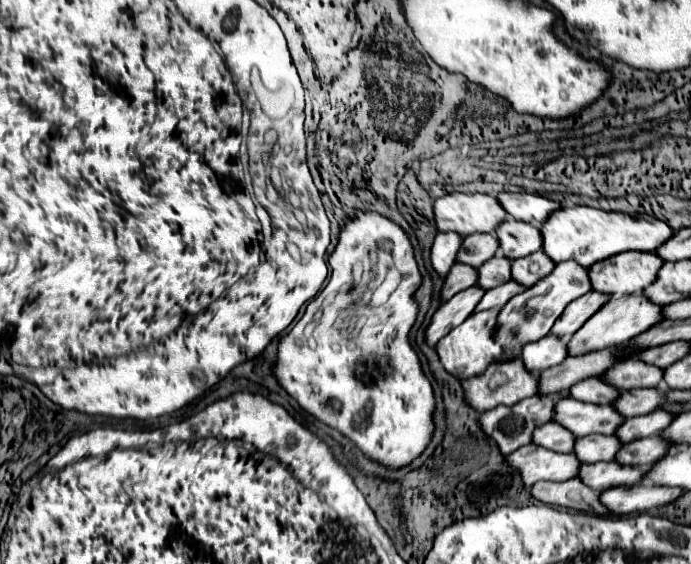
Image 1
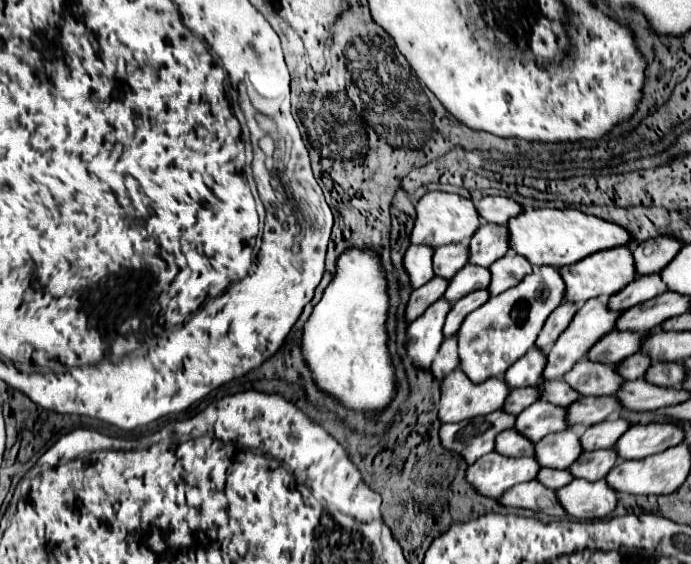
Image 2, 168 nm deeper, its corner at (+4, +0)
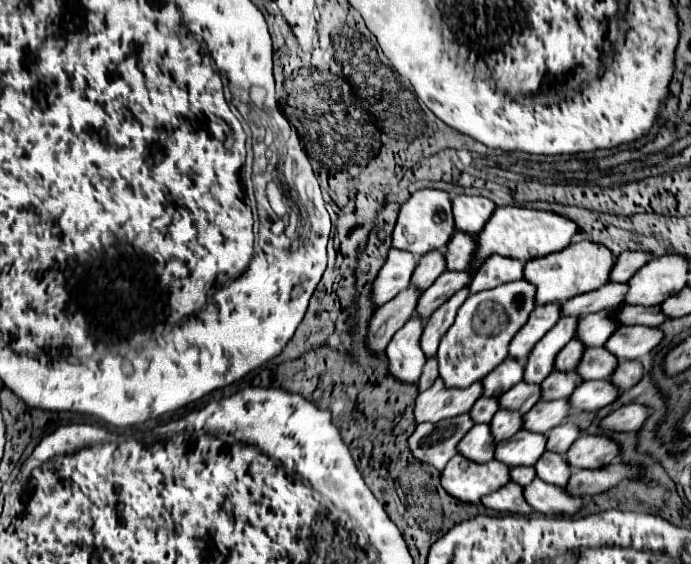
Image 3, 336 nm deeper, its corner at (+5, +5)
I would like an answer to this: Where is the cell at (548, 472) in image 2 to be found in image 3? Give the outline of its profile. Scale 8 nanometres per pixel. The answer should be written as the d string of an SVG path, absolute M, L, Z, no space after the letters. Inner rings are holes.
M521 465L521 467L515 467L515 469L511 469L511 481L515 481L515 483L519 483L519 485L529 485L529 483L533 483L537 479L537 471L535 471L535 467L531 467L531 465Z

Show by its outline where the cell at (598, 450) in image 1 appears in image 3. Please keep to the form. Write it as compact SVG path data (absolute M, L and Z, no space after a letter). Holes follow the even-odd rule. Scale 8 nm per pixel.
M519 431L515 439L499 443L495 459L507 463L509 467L535 465L545 451L547 451L547 435L533 431Z

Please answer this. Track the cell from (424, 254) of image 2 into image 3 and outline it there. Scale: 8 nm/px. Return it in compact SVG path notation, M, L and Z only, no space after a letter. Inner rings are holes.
M403 249L389 251L387 263L379 271L379 277L375 279L375 285L373 285L373 301L377 307L387 303L389 299L393 299L403 289L409 287L417 263L419 263L417 257L409 251L403 251Z

